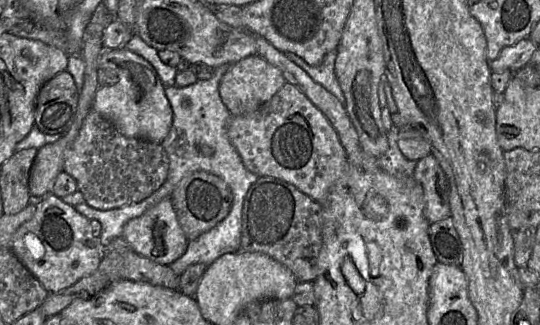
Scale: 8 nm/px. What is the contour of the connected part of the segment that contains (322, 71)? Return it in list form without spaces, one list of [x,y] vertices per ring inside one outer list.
[[[336,49],[327,53],[322,62],[316,66],[309,65],[301,57],[292,52],[285,54],[292,62],[302,68],[315,82],[322,85],[344,104],[344,94],[335,75]]]

